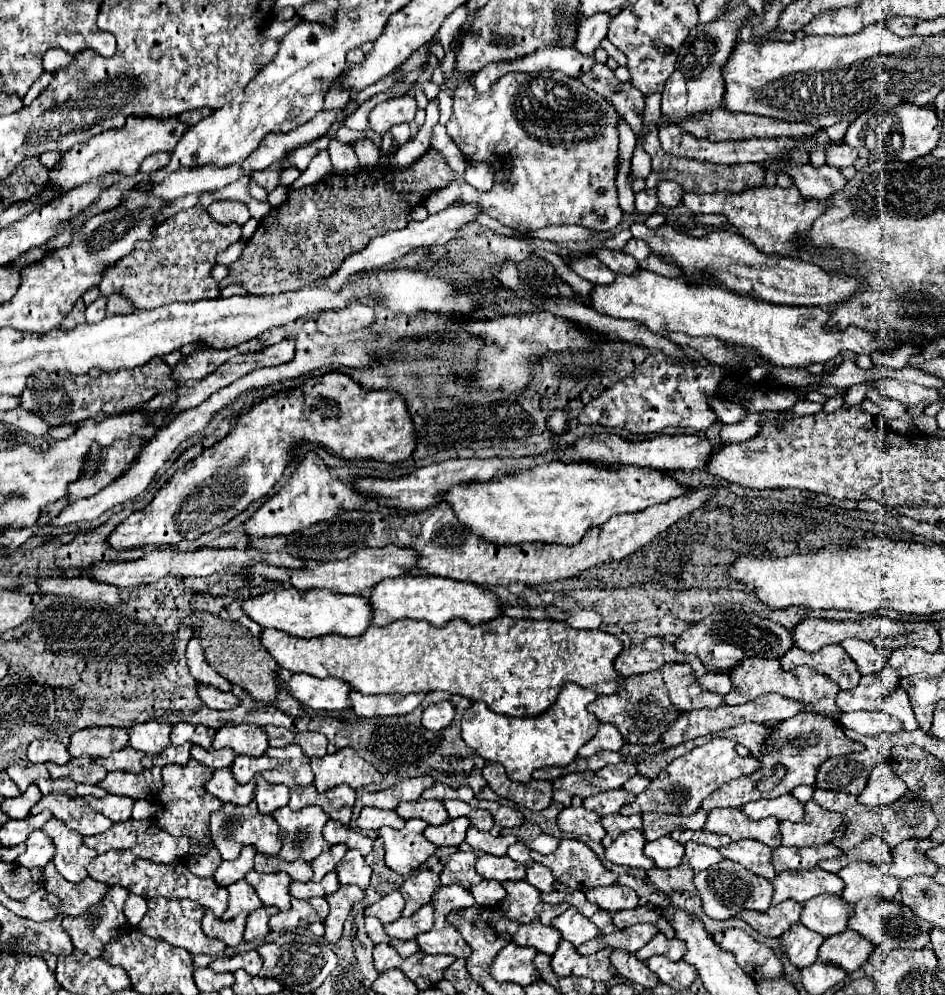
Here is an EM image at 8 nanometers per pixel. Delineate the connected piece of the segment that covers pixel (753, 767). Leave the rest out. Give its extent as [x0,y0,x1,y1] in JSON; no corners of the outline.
[620,739,760,815]

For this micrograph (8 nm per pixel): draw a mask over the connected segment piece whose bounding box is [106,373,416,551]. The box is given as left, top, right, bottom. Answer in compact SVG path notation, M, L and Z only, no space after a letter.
M326 373L324 377L312 379L310 383L280 391L252 407L252 411L238 417L230 433L214 443L210 449L206 449L202 455L186 463L180 471L172 475L168 483L164 483L150 505L146 505L142 511L132 513L128 519L124 519L108 537L106 545L114 547L118 551L122 549L136 549L144 545L178 545L182 539L194 541L204 533L214 531L216 527L222 527L236 515L248 509L250 503L254 503L260 497L266 497L274 485L280 481L286 465L294 459L290 457L290 451L296 443L308 441L318 443L324 449L332 451L334 455L354 461L354 459L374 459L384 463L398 463L406 461L414 447L414 423L410 419L410 413L406 409L404 399L400 399L392 391L366 391L362 389L354 379L342 373Z

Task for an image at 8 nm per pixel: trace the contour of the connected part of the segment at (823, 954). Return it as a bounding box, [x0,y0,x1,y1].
[818,929,874,976]

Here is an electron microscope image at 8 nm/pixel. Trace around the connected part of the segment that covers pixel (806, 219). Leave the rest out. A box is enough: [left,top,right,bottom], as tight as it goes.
[682,185,828,255]

